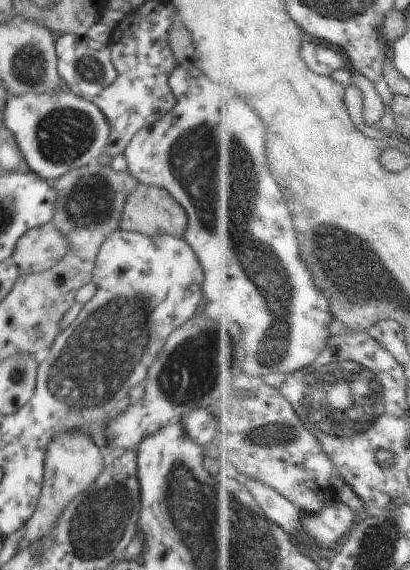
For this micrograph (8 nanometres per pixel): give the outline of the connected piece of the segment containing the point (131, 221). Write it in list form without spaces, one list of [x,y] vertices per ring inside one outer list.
[[[142,183],[135,188],[125,202],[119,228],[125,231],[136,231],[148,236],[184,238],[187,227],[186,211],[169,195],[167,190],[151,187]]]

